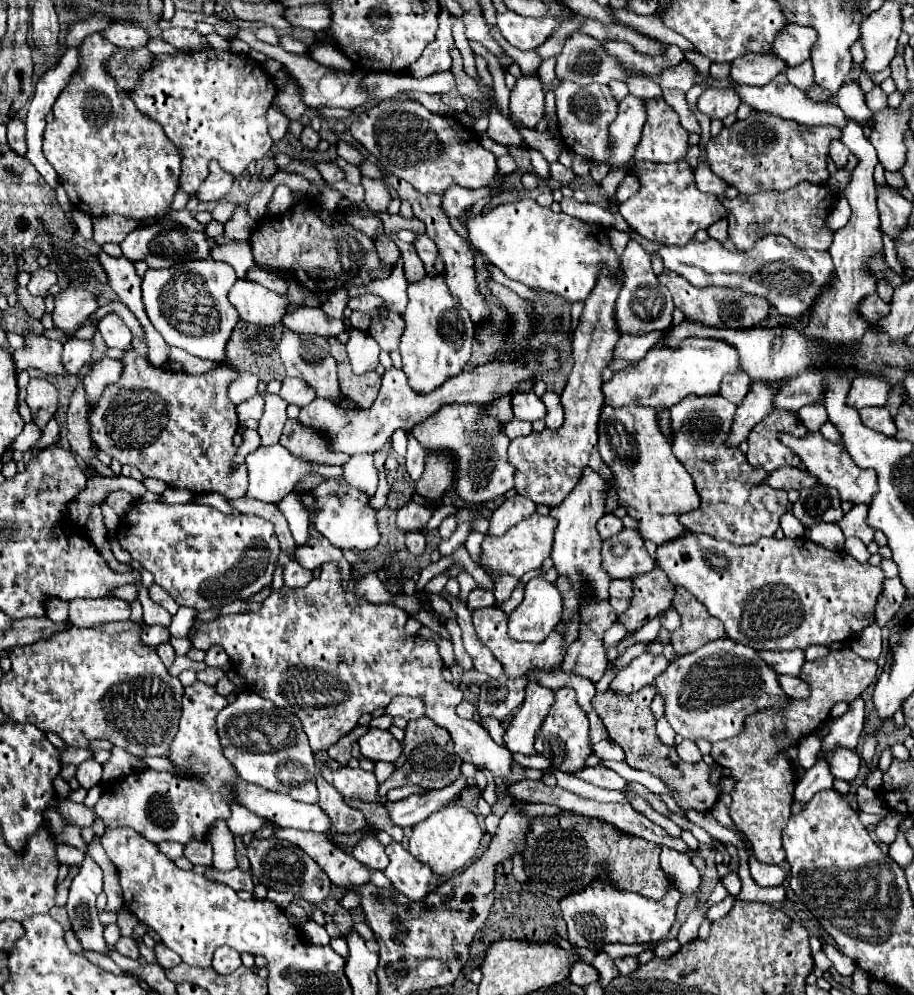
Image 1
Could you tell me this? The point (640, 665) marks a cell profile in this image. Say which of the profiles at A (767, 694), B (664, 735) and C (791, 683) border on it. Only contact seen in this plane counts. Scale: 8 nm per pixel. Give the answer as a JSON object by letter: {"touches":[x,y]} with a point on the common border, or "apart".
{"A":{"touches":[661,673]},"B":"apart","C":"apart"}

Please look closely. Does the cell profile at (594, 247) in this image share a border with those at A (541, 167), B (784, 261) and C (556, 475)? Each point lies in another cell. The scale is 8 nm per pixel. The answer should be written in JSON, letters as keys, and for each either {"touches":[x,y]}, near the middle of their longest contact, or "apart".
{"A":"apart","B":"apart","C":{"touches":[593,287]}}

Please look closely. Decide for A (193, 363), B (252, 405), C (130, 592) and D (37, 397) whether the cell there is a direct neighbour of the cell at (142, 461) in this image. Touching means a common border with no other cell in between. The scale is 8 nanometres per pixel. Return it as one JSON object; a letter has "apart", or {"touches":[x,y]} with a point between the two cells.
{"A":{"touches":[201,373]},"B":{"touches":[237,415]},"C":"apart","D":"apart"}

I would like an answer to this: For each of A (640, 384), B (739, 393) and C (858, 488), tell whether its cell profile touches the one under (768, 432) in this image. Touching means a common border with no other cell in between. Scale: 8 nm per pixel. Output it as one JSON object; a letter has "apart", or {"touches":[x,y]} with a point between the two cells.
{"A":"apart","B":"apart","C":{"touches":[788,447]}}

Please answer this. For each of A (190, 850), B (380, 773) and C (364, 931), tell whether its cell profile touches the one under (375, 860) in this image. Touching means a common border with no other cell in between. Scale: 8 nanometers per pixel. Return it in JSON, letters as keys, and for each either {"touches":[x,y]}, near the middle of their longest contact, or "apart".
{"A":"apart","B":"apart","C":"apart"}

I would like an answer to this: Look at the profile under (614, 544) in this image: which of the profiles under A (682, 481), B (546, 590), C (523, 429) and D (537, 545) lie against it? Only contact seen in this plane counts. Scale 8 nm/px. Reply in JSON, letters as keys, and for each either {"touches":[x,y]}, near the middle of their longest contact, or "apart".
{"A":{"touches":[640,534]},"B":"apart","C":"apart","D":"apart"}

